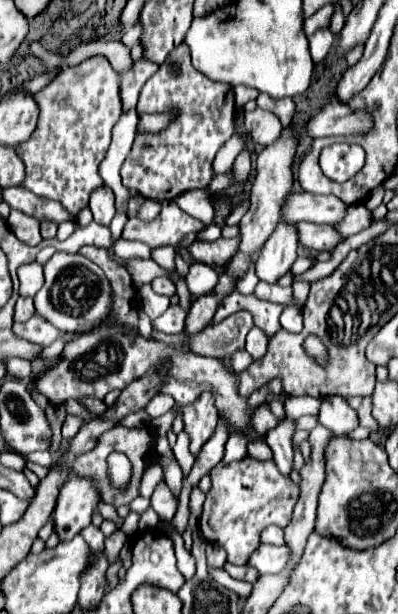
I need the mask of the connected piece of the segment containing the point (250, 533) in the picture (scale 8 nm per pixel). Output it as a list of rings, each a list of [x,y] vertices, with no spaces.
[[[250,456],[224,464],[218,462],[210,470],[212,488],[206,494],[204,512],[200,518],[200,532],[208,542],[222,546],[228,552],[228,562],[246,564],[250,552],[260,544],[260,532],[270,524],[286,528],[294,504],[298,502],[298,486],[290,476],[284,476],[274,460],[254,460]]]

